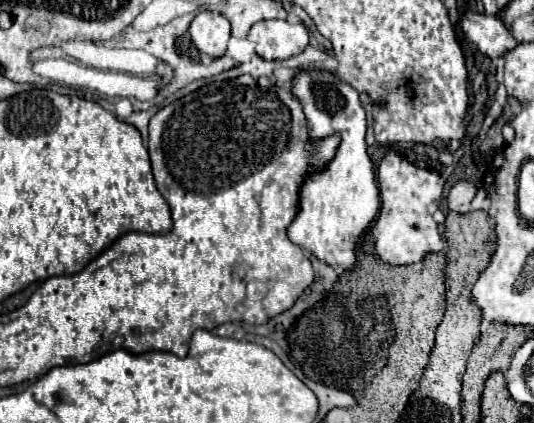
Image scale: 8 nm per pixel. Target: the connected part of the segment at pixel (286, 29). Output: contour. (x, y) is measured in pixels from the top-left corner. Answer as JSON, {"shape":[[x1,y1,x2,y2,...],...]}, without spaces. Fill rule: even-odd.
{"shape":[[270,19,270,21,260,21,250,29,248,39,256,45,256,53,264,57,266,61,282,61,288,57,294,57,302,53,308,47,308,29,302,23,288,23,284,19]]}

